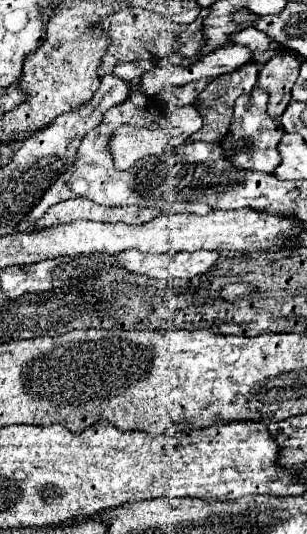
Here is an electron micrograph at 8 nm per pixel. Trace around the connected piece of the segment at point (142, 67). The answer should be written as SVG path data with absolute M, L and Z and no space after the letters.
M131 61L131 63L121 63L115 67L115 75L119 75L121 79L125 81L131 81L131 83L137 83L139 77L149 71L153 67L151 61Z

